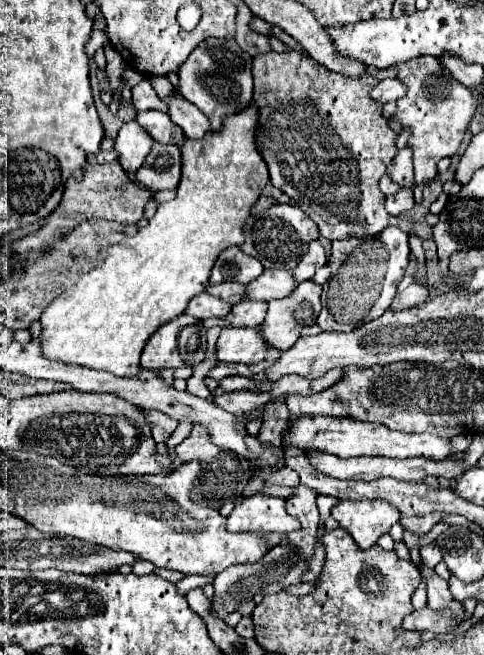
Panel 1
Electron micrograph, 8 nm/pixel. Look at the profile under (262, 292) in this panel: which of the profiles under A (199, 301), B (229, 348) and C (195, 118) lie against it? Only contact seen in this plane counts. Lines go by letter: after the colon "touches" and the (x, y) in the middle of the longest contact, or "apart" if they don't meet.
A: apart
B: apart
C: apart

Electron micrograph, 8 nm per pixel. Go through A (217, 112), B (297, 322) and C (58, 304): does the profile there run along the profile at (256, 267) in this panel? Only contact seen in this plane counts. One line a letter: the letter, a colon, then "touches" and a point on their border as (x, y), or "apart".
A: apart
B: apart
C: touches (215, 261)

